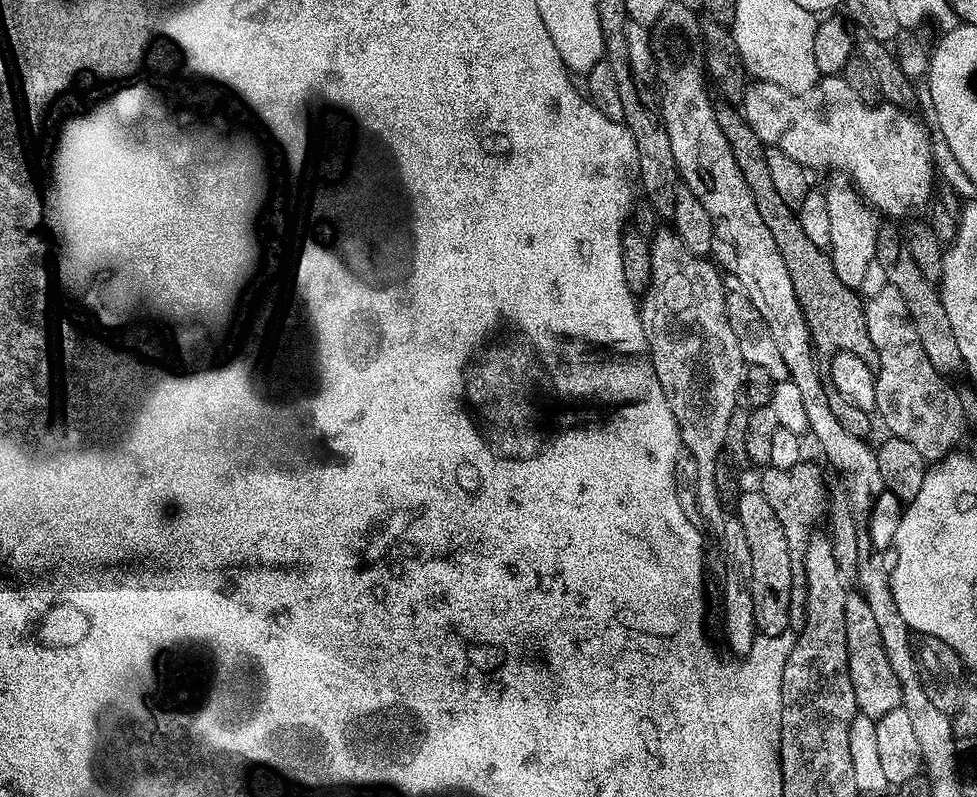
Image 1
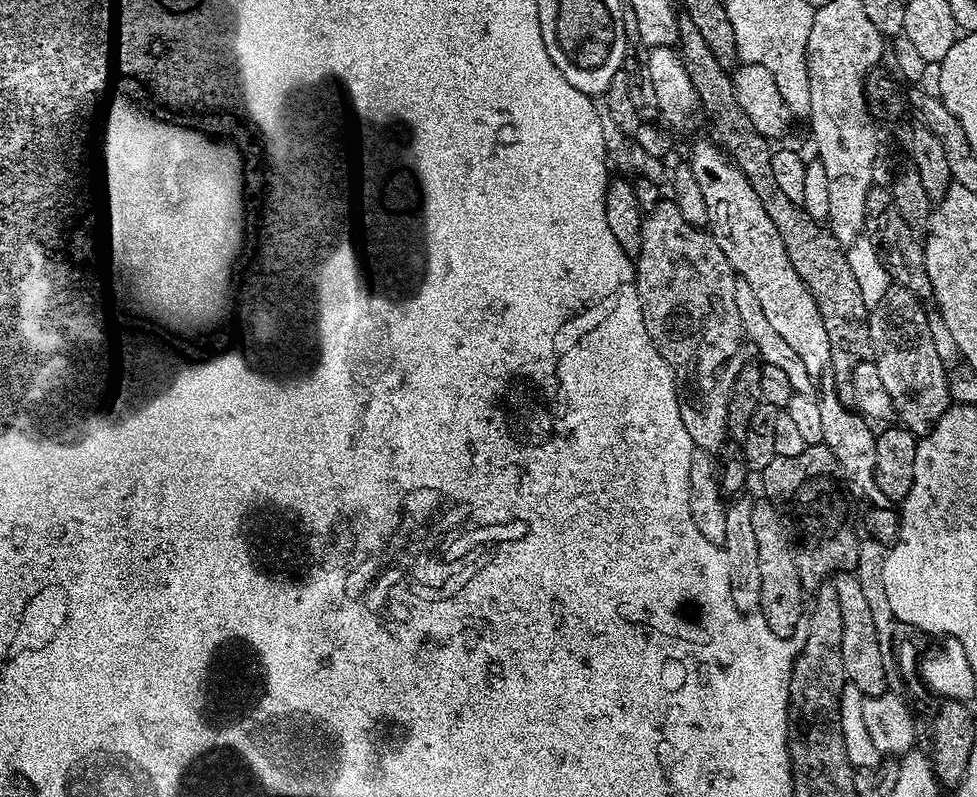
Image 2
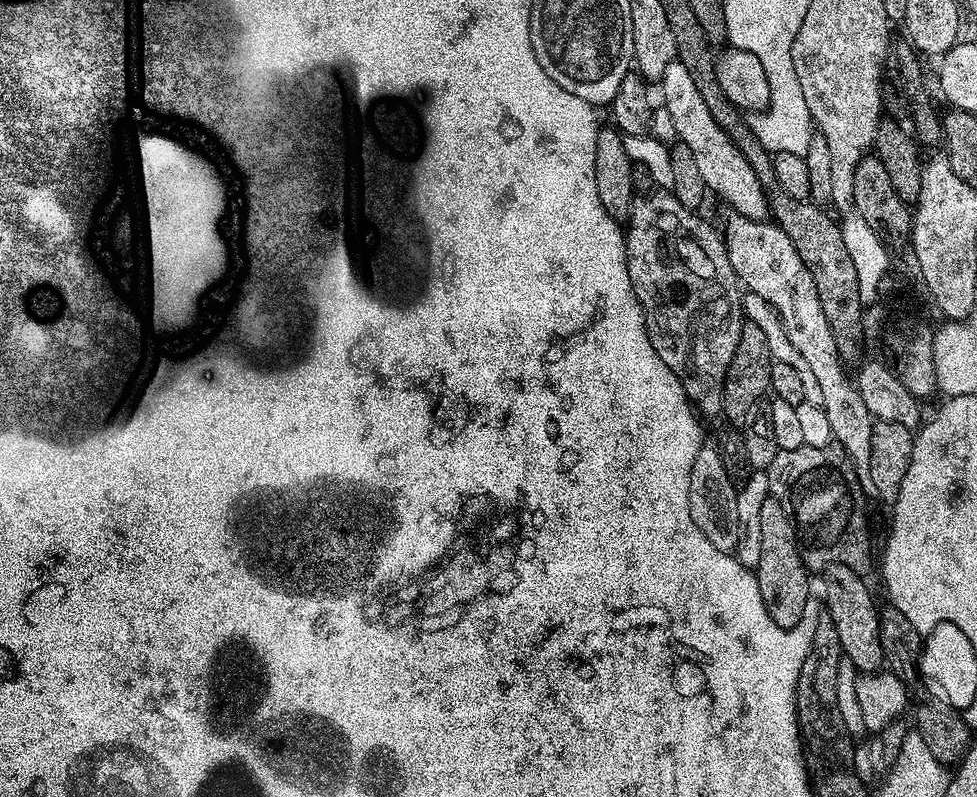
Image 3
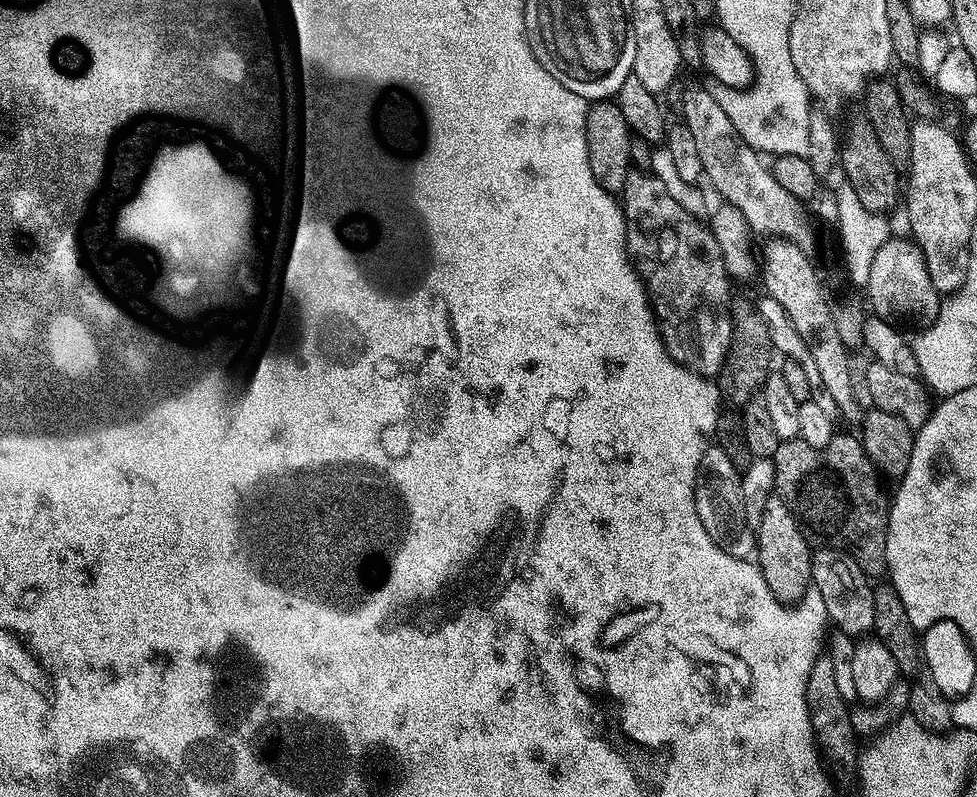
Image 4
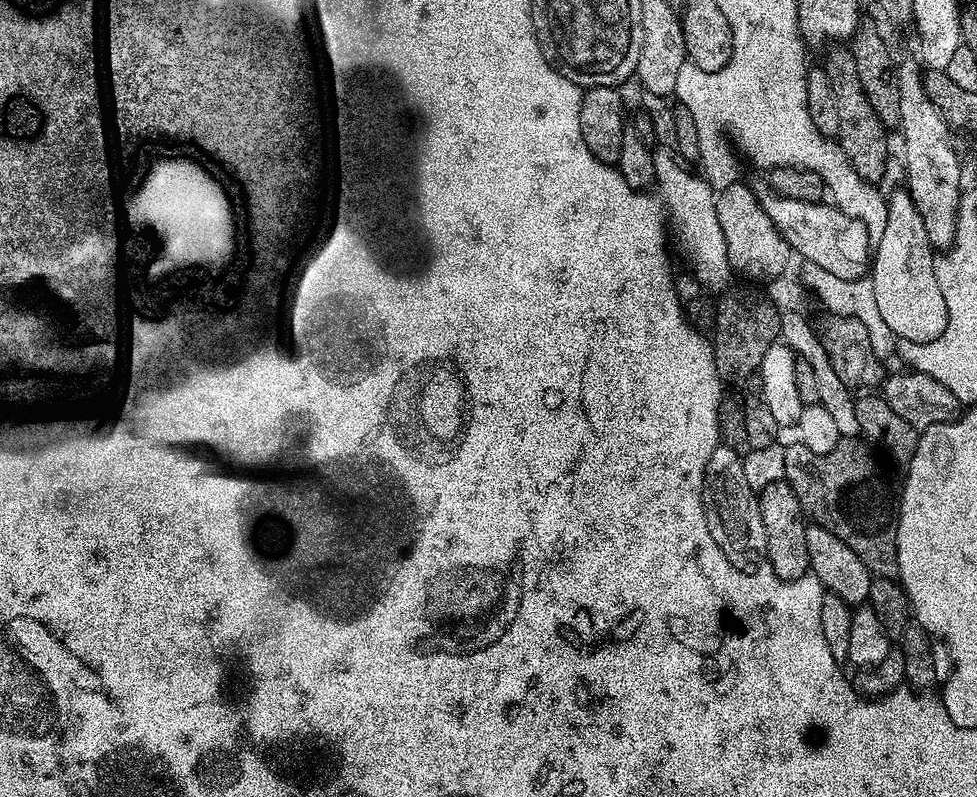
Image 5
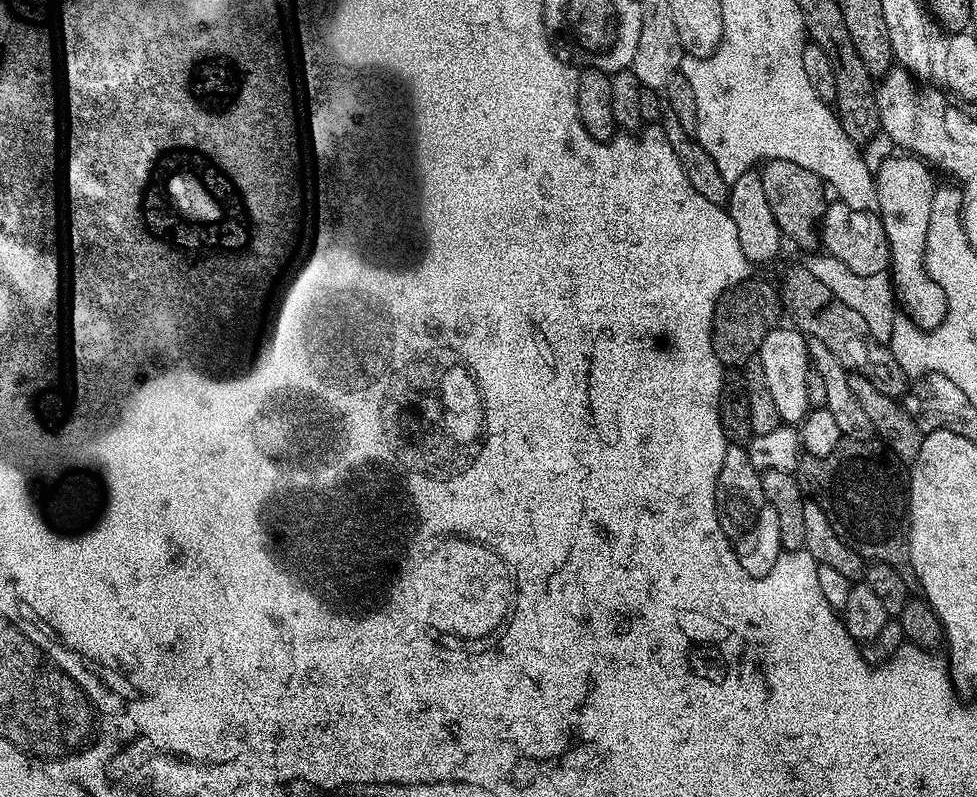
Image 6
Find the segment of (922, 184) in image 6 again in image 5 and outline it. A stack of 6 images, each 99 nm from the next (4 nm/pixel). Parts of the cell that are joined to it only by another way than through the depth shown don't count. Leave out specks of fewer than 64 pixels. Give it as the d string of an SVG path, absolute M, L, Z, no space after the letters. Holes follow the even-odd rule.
M900 188L887 197L887 202L885 231L875 243L870 265L877 307L897 339L918 342L919 345L934 342L942 336L949 322L946 300L937 280L935 251L912 196Z

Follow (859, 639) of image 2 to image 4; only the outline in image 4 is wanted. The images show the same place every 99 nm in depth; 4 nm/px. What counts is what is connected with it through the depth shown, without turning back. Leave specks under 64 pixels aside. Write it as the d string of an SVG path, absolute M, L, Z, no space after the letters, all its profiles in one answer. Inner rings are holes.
M820 546L820 549L817 547L812 554L812 587L818 590L818 594L822 594L822 602L826 602L826 614L835 631L845 632L853 638L860 638L872 632L873 585L870 583L870 577L847 552L841 552L840 549L831 546Z

